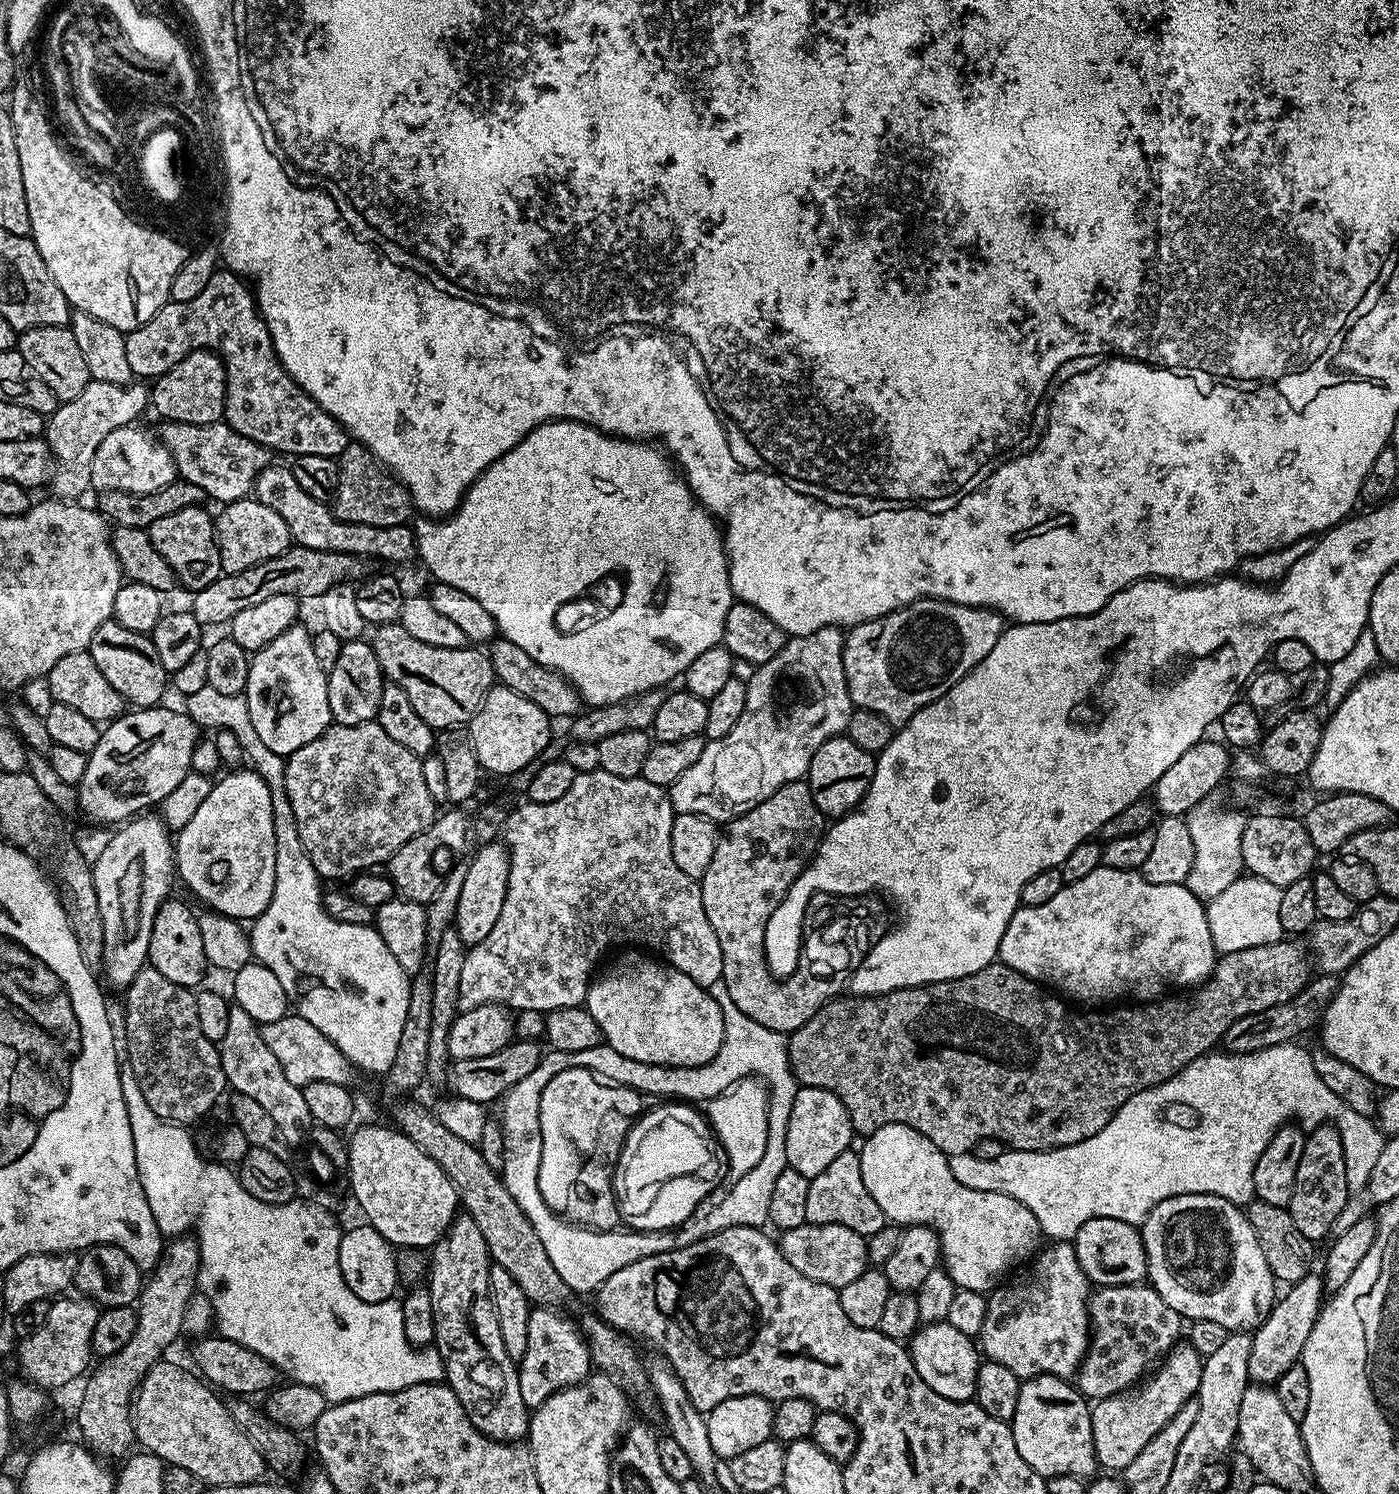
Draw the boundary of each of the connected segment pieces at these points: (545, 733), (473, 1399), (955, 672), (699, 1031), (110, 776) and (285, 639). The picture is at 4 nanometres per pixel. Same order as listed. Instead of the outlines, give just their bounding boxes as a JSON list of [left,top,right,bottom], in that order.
[[470,686,552,778],[426,1214,530,1442],[844,600,1005,726],[586,950,724,1068],[78,706,202,825],[246,622,333,758]]

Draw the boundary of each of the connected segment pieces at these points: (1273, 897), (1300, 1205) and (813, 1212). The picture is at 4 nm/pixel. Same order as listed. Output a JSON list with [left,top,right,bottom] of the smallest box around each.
[[1207,874,1284,954],[1287,1122,1350,1242],[806,1150,886,1238]]

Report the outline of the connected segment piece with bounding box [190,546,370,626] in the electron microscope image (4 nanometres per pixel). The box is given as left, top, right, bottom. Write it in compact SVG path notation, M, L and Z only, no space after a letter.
M292 546L288 551L278 554L278 558L270 558L238 574L221 574L214 582L210 582L210 586L191 593L190 610L201 626L227 625L234 618L234 614L263 602L274 594L290 594L304 602L314 599L315 596L323 598L334 586L365 579L370 572L368 567L369 561L362 556Z

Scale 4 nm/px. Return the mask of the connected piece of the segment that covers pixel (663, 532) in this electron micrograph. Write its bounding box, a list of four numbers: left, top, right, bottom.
[414,420,734,708]

